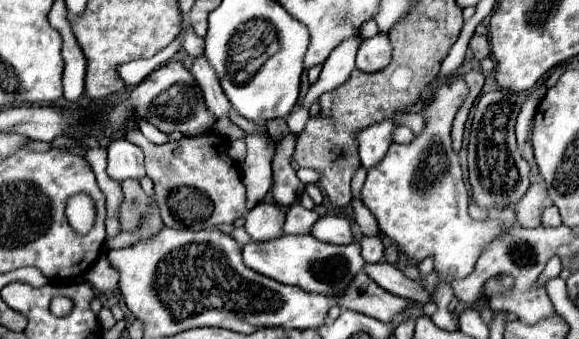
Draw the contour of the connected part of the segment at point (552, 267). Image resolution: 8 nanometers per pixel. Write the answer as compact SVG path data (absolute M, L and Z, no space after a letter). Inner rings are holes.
M551 257L549 259L549 263L547 263L547 267L545 267L545 271L543 271L543 275L539 277L539 281L541 281L541 285L545 285L545 281L547 279L551 279L551 277L557 277L559 273L561 273L561 261L559 261L559 257Z

